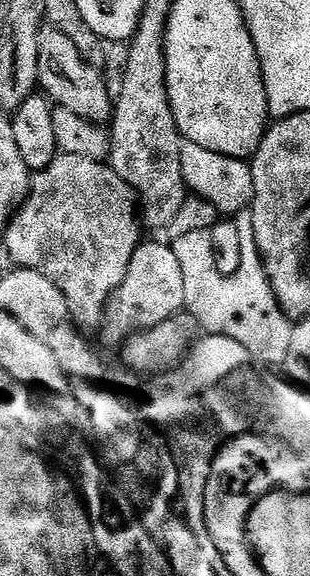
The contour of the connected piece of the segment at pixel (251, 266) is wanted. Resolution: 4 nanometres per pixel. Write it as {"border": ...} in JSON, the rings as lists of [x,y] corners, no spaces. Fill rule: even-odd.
{"border":[[[192,232],[176,238],[173,249],[185,276],[183,305],[186,313],[191,313],[199,321],[202,333],[237,338],[241,348],[250,352],[256,363],[267,368],[282,367],[293,341],[293,322],[273,292],[259,249],[254,244],[244,247],[241,266],[232,274],[217,272],[217,264],[213,260],[213,240],[208,232]]]}

